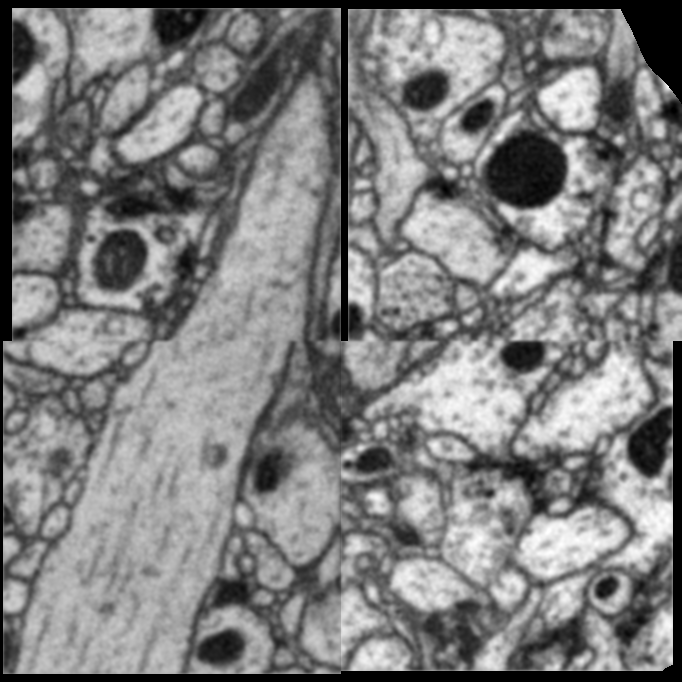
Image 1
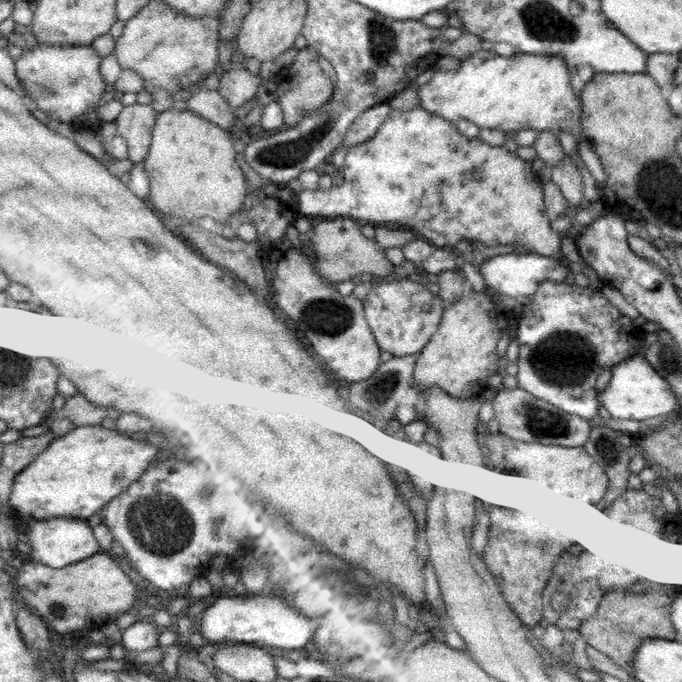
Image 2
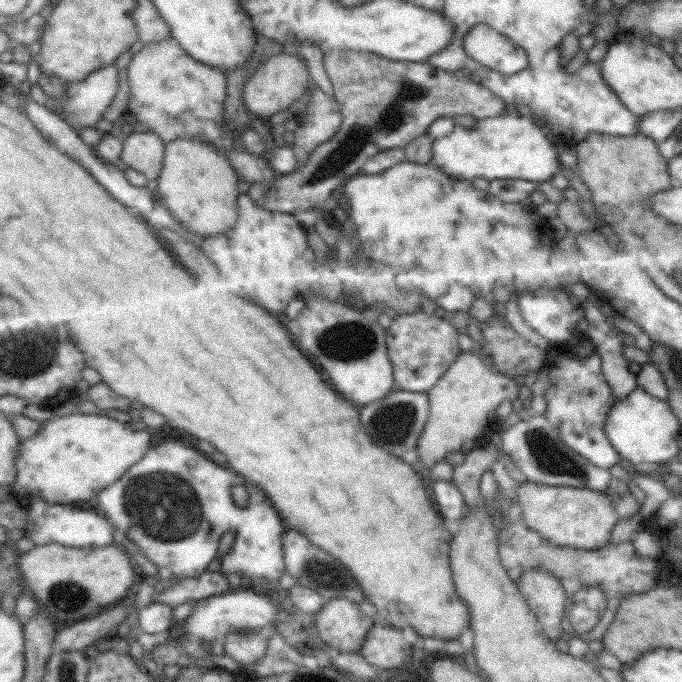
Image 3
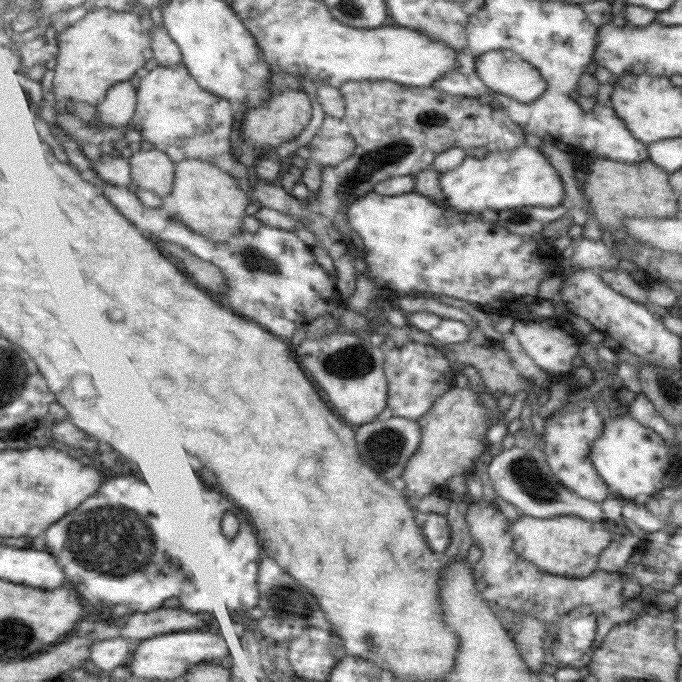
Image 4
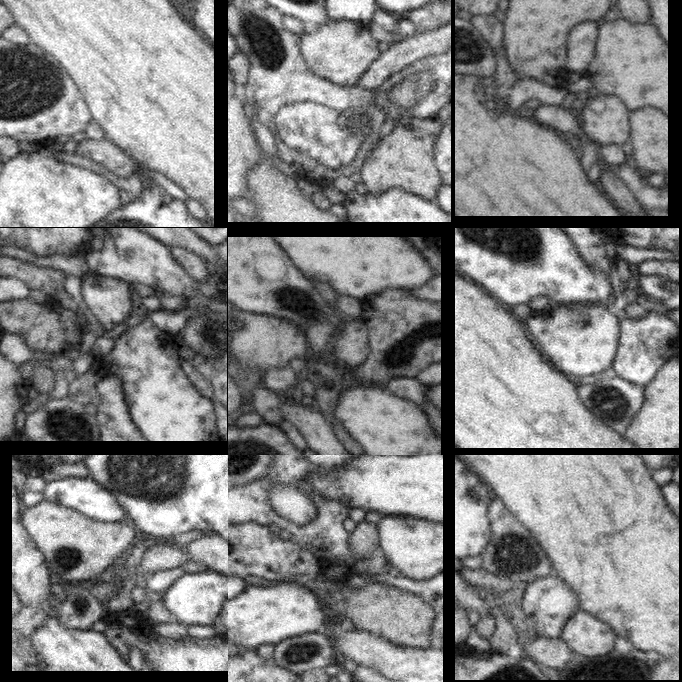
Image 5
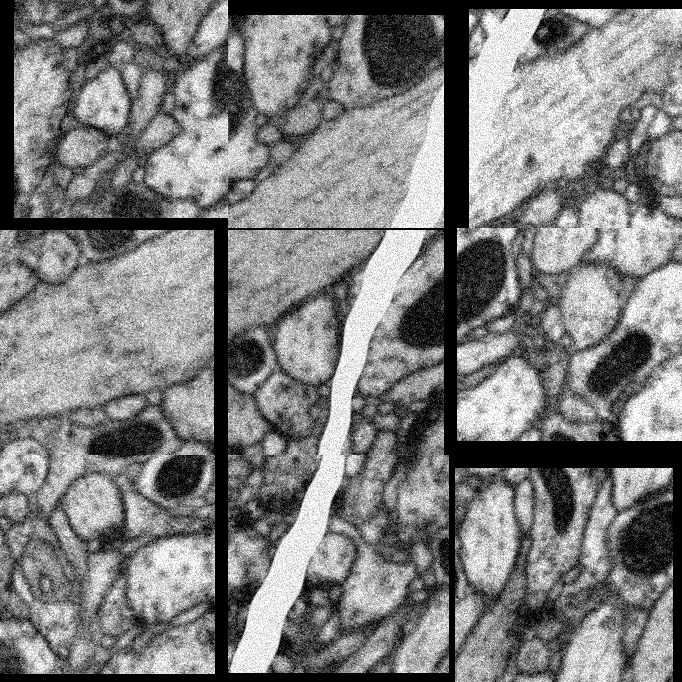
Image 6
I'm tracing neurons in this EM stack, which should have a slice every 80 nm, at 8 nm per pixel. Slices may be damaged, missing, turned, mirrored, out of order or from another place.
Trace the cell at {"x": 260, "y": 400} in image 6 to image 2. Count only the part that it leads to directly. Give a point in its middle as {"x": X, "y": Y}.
{"x": 403, "y": 314}

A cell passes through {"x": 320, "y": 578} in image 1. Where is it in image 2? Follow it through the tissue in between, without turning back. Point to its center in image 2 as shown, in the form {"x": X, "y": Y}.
{"x": 206, "y": 103}

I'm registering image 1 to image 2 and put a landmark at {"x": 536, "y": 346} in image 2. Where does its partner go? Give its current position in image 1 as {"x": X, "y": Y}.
{"x": 511, "y": 196}

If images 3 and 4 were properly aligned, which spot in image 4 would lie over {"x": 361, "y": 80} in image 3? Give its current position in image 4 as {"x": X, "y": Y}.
{"x": 373, "y": 106}

